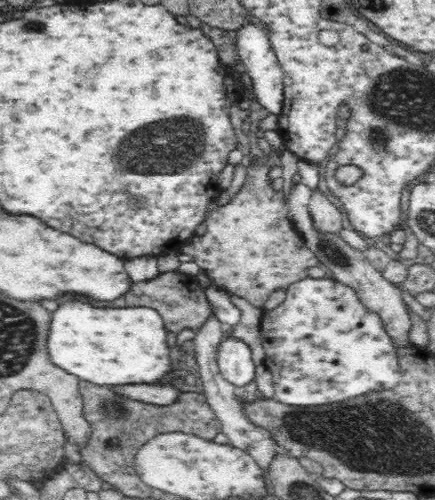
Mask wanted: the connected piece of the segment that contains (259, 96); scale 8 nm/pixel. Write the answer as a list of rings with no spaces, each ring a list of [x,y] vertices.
[[[247,21],[246,24],[242,24],[242,28],[237,30],[235,48],[240,62],[244,64],[245,72],[252,79],[251,93],[254,101],[266,108],[268,113],[279,116],[284,109],[282,108],[284,76],[275,53],[272,51],[267,31]]]

